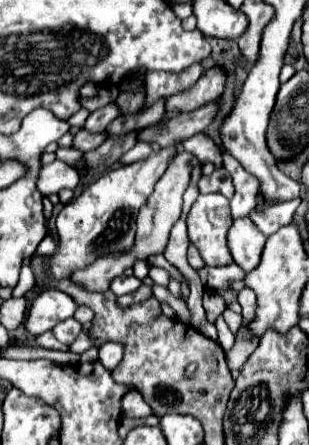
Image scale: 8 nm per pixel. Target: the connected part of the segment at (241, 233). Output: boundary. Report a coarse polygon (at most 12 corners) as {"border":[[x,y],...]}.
{"border":[[249,217],[233,219],[227,245],[245,271],[259,265],[265,235]]}

